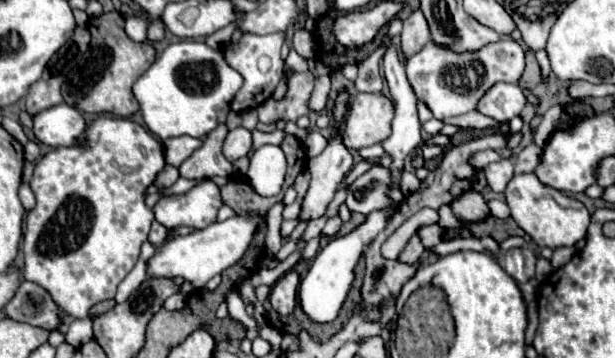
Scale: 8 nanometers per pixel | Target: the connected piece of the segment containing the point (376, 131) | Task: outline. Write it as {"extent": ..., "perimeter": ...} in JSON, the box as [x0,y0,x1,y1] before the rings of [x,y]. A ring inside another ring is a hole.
{"extent":[343,94,395,148],"perimeter":[[[357,94],[345,122],[343,142],[347,148],[363,148],[383,142],[391,136],[391,122],[395,118],[393,102],[383,94]]]}

